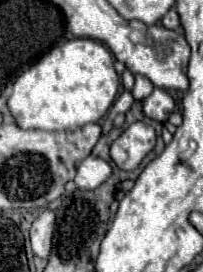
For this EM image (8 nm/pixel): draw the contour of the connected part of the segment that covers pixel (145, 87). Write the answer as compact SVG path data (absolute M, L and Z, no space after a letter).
M136 75L136 83L134 83L134 87L132 87L134 99L138 99L138 101L146 99L146 97L152 93L152 89L154 89L154 85L150 83L150 79L146 79L146 77L142 77L142 75Z

